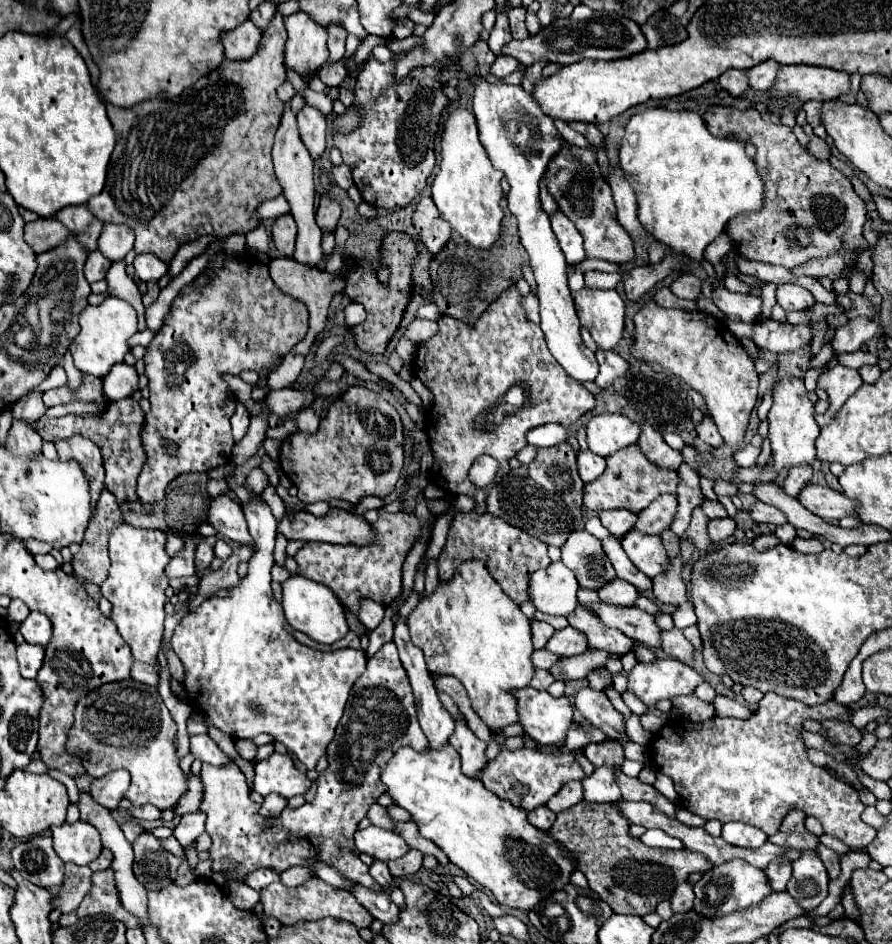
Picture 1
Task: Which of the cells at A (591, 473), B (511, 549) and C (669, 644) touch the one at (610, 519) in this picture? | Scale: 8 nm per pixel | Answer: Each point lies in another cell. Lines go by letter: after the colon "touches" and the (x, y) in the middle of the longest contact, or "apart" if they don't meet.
A: apart
B: apart
C: apart

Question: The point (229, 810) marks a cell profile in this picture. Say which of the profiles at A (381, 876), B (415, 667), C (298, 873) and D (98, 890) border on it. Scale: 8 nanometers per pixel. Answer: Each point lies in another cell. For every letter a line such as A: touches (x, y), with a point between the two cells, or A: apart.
A: touches (374, 879)
B: touches (413, 695)
C: touches (300, 866)
D: apart

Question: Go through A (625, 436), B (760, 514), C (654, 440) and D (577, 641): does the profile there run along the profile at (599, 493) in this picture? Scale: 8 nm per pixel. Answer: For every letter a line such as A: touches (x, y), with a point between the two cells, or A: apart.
A: touches (620, 448)
B: apart
C: touches (651, 461)
D: apart

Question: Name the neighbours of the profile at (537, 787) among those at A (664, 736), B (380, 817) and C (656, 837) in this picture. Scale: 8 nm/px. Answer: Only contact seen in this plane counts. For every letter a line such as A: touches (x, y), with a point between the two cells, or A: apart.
A: apart
B: apart
C: apart

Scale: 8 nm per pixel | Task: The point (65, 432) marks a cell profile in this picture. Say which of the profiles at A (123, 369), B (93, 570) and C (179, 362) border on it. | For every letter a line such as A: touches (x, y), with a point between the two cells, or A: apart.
A: touches (121, 398)
B: touches (112, 494)
C: touches (143, 464)

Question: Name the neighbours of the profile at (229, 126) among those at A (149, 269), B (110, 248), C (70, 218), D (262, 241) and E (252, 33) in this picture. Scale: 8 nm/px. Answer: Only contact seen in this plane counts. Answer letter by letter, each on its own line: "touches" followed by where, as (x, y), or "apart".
A: touches (154, 255)
B: touches (128, 226)
C: touches (89, 210)
D: touches (252, 230)
E: touches (250, 57)

